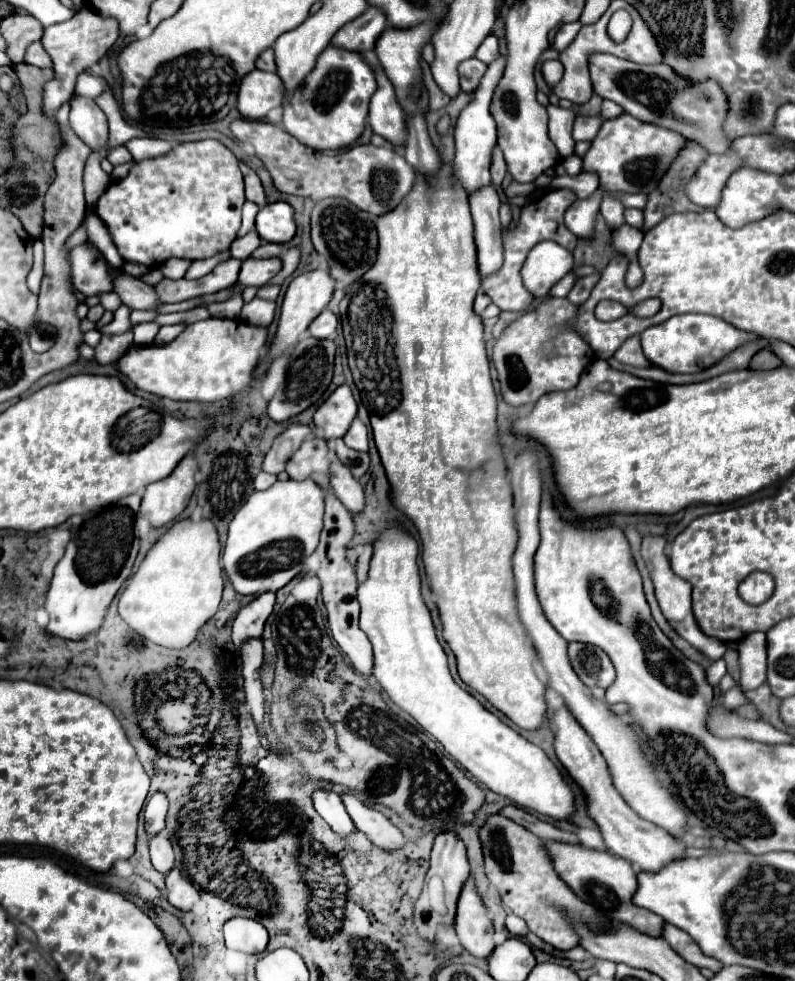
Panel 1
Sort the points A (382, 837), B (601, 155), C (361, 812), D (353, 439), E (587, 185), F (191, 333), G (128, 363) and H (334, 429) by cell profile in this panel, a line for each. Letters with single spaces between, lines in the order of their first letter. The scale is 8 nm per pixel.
A C
B
D
E
F G
H

